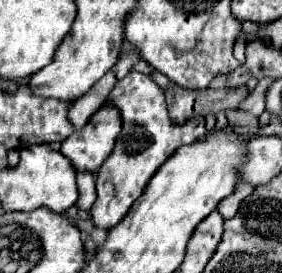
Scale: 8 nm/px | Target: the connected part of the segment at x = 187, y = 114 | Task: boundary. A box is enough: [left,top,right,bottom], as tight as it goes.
[150,72,248,124]

